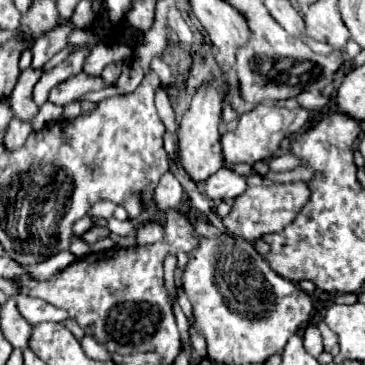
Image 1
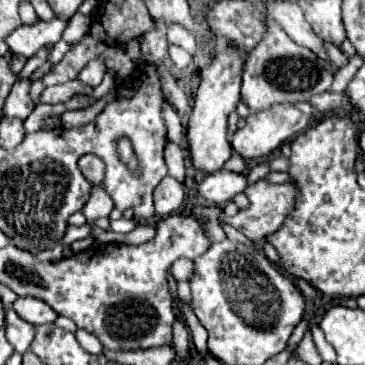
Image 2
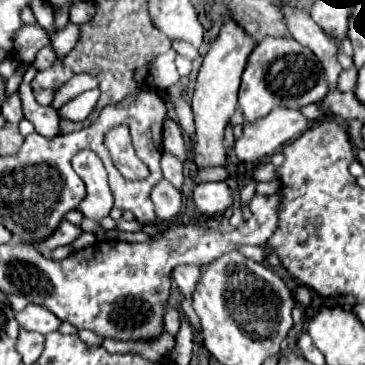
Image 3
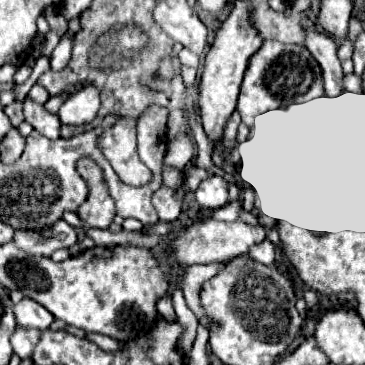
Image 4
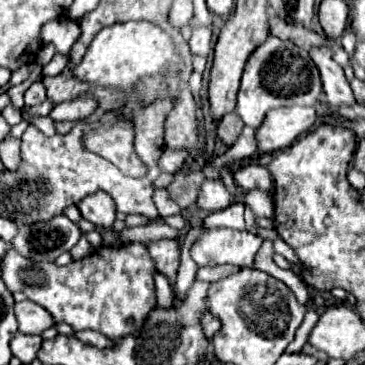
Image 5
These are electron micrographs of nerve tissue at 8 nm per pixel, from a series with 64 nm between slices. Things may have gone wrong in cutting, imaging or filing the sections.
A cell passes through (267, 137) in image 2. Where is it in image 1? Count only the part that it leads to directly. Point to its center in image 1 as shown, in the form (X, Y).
(260, 132)

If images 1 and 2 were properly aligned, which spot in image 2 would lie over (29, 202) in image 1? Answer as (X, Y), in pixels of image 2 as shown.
(28, 194)

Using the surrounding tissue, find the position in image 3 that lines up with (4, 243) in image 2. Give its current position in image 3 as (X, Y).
(3, 242)

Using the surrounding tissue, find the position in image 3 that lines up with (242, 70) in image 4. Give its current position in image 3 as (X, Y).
(241, 68)

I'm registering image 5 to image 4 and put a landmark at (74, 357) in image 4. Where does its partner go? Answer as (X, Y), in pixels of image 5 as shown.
(75, 360)

